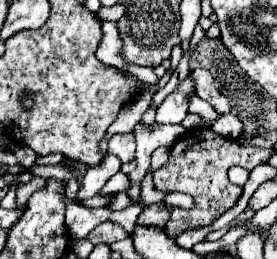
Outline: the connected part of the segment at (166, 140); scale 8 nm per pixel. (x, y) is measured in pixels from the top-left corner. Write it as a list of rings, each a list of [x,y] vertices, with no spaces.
[[[154,123],[152,127],[136,125],[134,135],[136,135],[136,169],[128,173],[130,187],[126,189],[128,197],[132,203],[140,203],[140,183],[144,175],[150,169],[150,157],[156,147],[172,147],[174,141],[178,141],[186,129],[182,125],[158,125]]]

